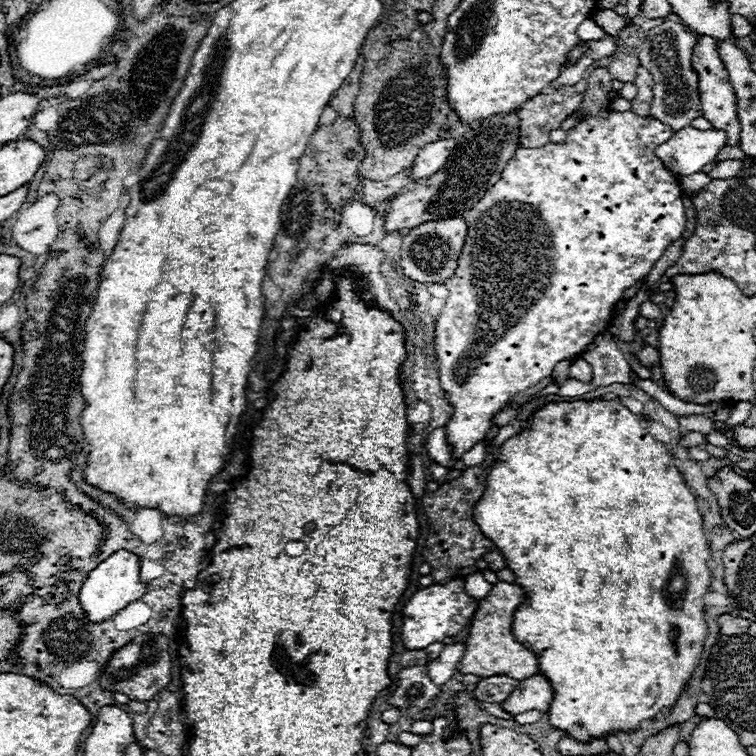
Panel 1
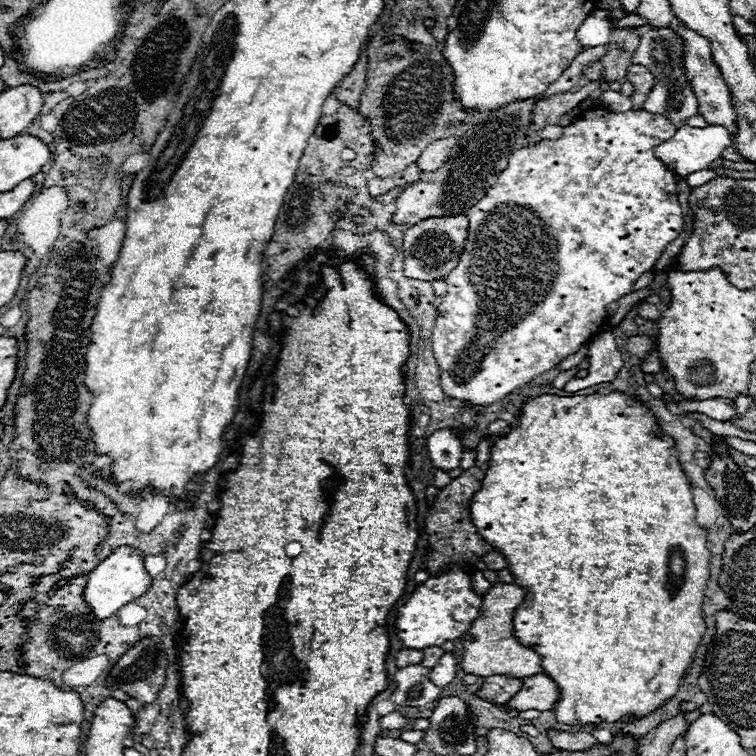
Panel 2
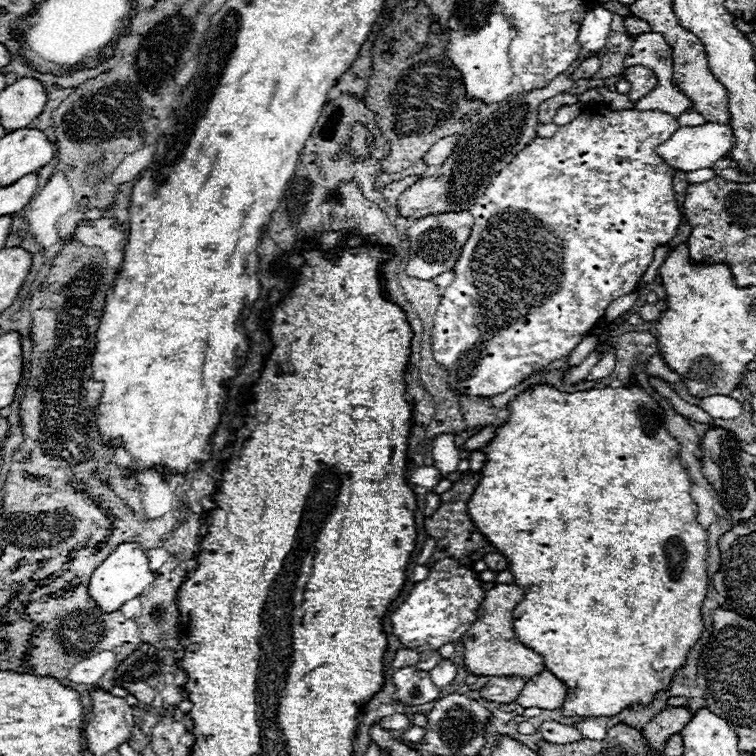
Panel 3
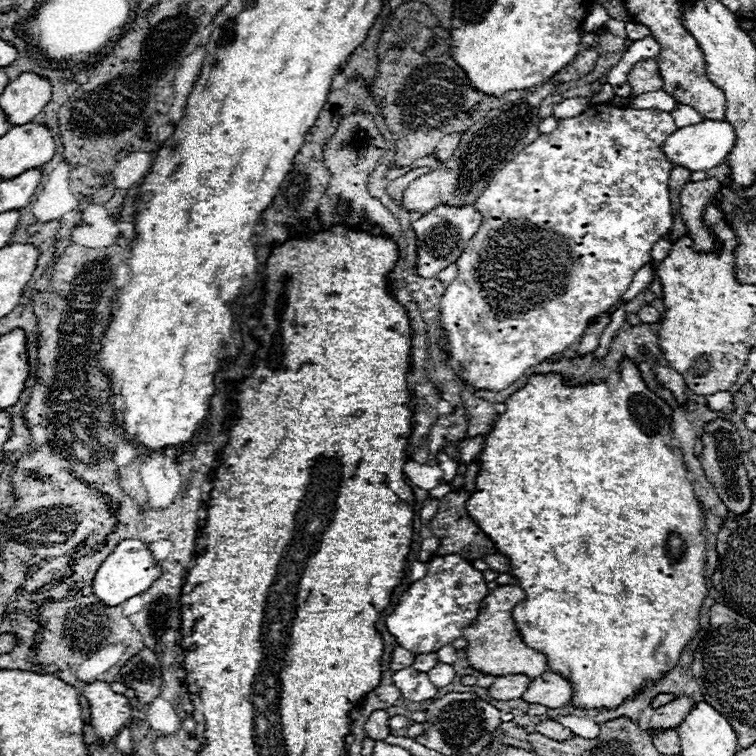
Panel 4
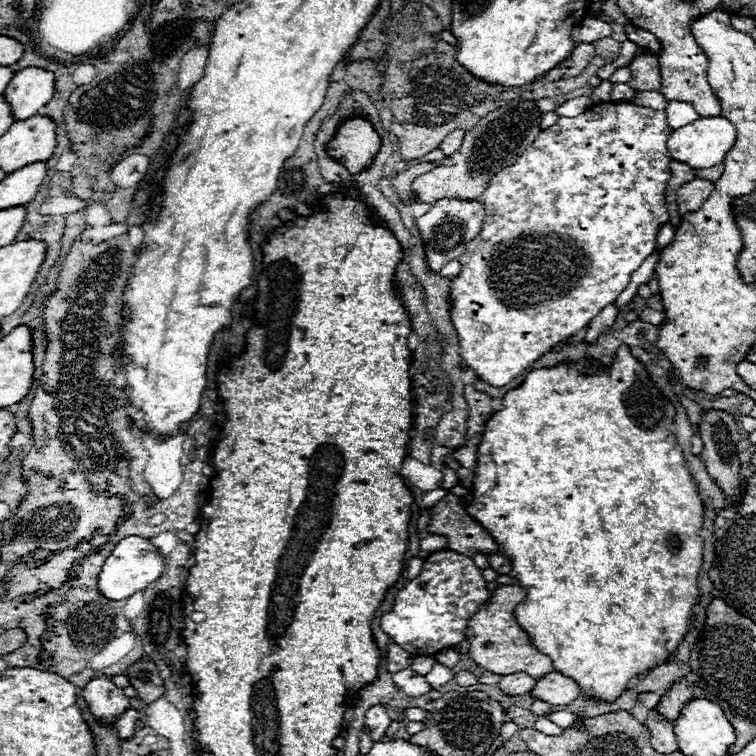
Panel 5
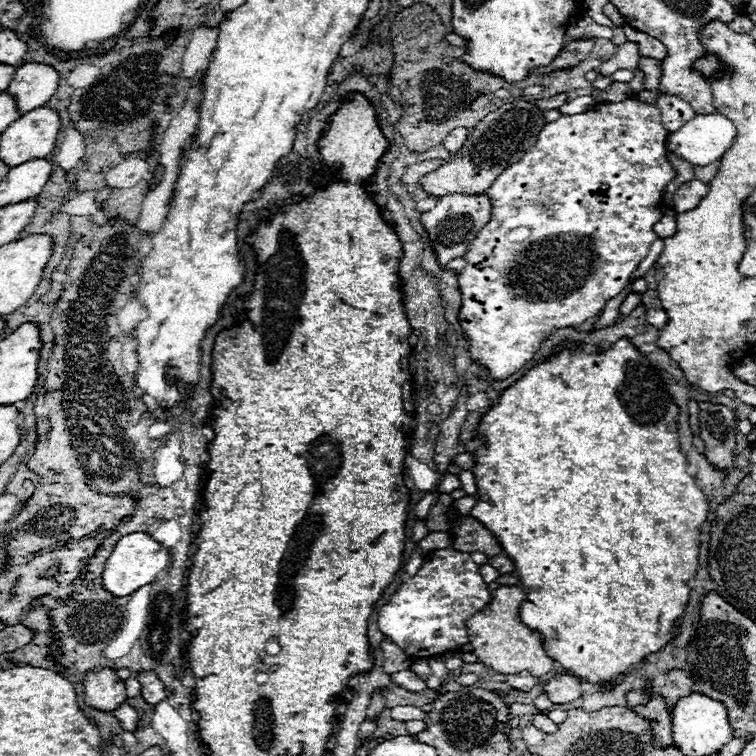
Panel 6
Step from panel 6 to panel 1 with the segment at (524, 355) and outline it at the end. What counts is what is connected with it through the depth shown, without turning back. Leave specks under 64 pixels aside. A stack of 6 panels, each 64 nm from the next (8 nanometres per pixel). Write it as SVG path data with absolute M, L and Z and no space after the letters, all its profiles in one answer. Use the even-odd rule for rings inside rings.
M602 110L598 116L584 116L580 124L570 128L568 138L564 144L546 144L544 148L518 148L518 152L510 158L506 164L500 180L488 188L484 198L470 210L462 214L462 218L468 224L466 242L458 260L456 272L444 282L444 286L450 290L450 296L446 298L446 306L442 308L438 322L436 322L436 340L434 348L438 354L438 368L440 368L440 386L446 392L446 398L450 406L454 408L454 414L450 422L446 424L448 430L448 444L452 446L452 454L456 464L462 460L462 456L478 442L482 442L492 428L492 418L496 412L510 400L512 394L522 392L530 388L532 384L538 384L548 374L552 374L556 362L572 360L578 354L586 350L594 342L594 338L606 330L606 326L612 320L614 304L622 298L624 290L646 278L652 270L652 266L660 260L664 250L682 236L684 224L686 224L686 212L680 198L680 186L678 178L668 172L660 158L656 158L654 148L662 144L662 140L668 140L674 132L658 122L656 118L642 118L634 112L612 112Z

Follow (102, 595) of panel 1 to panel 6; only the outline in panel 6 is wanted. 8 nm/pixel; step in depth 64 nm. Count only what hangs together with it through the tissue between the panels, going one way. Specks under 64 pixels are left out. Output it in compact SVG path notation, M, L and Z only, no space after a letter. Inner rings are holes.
M144 532L126 534L124 538L118 540L116 548L106 560L106 566L102 572L102 588L118 598L130 596L138 588L152 584L158 576L162 576L168 570L168 566L170 566L170 552L164 550L156 540L152 540L150 534L144 534Z

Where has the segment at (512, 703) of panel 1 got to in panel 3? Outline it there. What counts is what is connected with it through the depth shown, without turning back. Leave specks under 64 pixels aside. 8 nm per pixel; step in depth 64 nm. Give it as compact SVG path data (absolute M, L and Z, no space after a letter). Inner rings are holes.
M542 672L534 678L526 680L526 686L522 688L516 702L522 708L542 708L542 710L554 710L560 708L566 698L566 686L554 678L550 672Z

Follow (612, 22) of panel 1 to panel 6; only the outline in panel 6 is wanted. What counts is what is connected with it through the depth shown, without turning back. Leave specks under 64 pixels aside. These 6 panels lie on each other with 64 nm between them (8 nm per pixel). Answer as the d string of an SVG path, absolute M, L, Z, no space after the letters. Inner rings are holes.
M624 26L624 34L630 42L636 42L640 46L640 54L642 56L654 56L656 60L664 60L666 58L666 48L660 40L632 28L632 26Z

